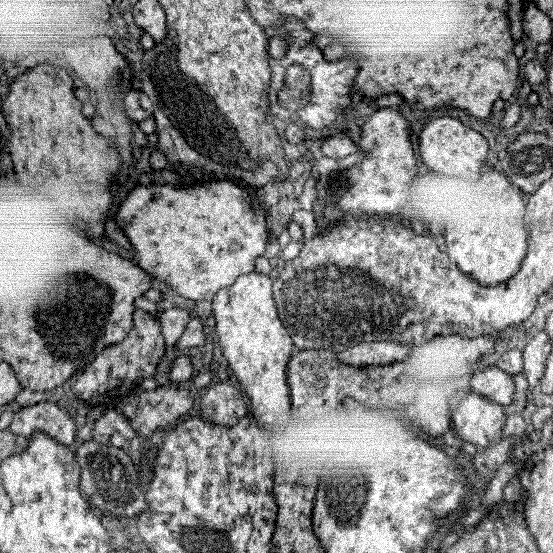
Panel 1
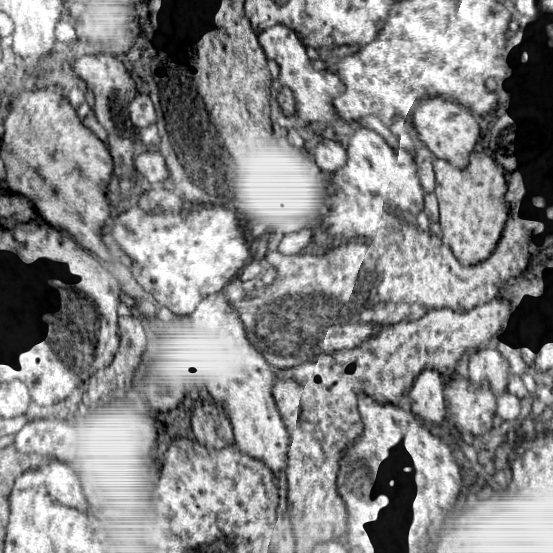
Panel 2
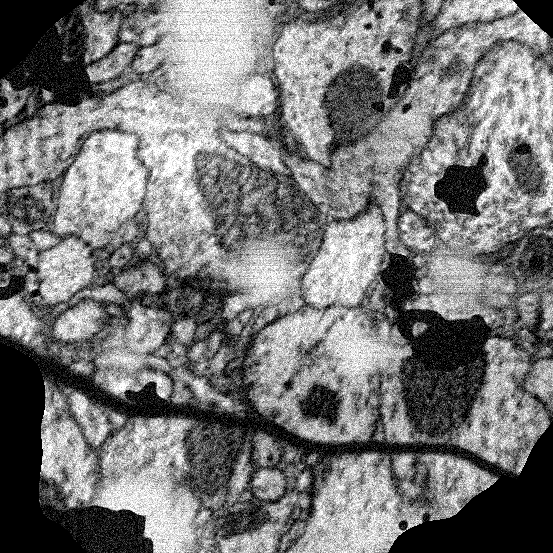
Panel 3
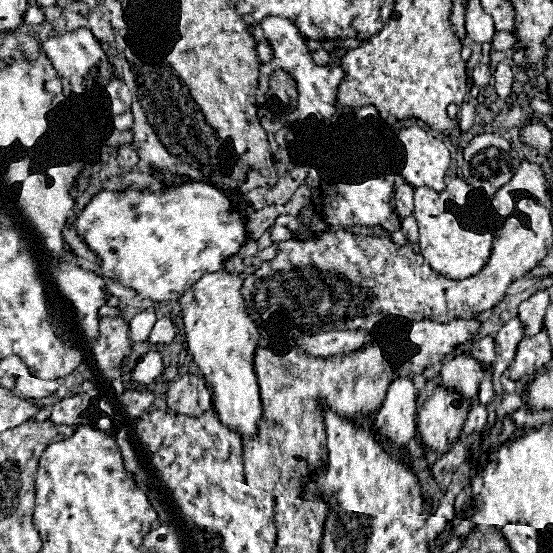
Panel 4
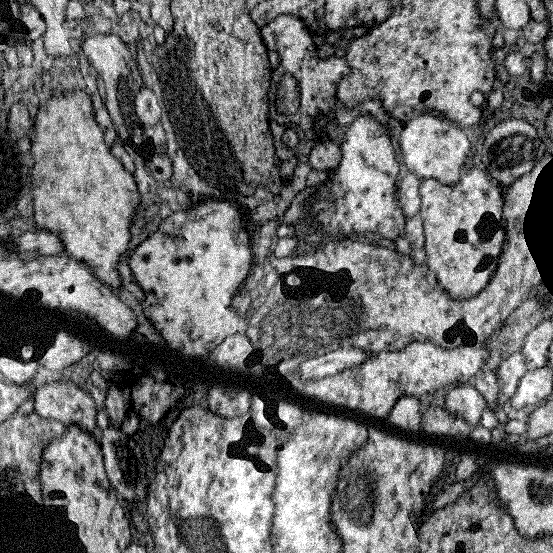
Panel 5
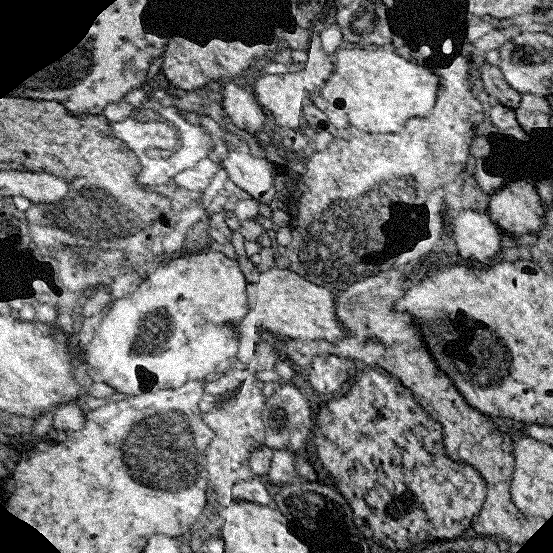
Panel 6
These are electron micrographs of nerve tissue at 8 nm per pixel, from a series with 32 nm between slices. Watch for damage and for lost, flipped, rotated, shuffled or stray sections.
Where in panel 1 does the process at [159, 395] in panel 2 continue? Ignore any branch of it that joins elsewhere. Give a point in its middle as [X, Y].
[182, 370]

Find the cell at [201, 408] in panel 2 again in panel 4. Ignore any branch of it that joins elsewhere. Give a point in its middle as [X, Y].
[185, 395]

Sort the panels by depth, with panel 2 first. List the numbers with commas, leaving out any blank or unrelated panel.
2, 5, 4, 1, 3, 6

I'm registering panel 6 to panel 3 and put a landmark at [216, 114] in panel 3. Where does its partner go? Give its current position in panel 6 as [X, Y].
[452, 188]

